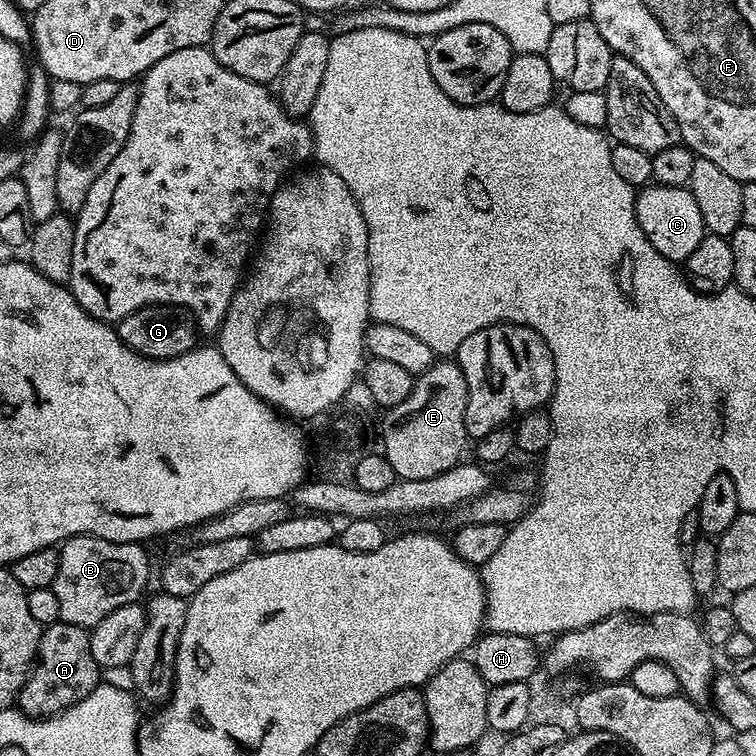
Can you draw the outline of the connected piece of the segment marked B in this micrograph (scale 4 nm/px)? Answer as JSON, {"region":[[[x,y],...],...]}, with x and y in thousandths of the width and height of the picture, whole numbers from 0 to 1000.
{"region":[[[94,709],[78,721],[77,765],[71,765],[67,776],[77,786],[81,821],[120,833],[156,802],[181,798],[196,772],[190,725],[185,717],[157,720],[128,709]]]}

